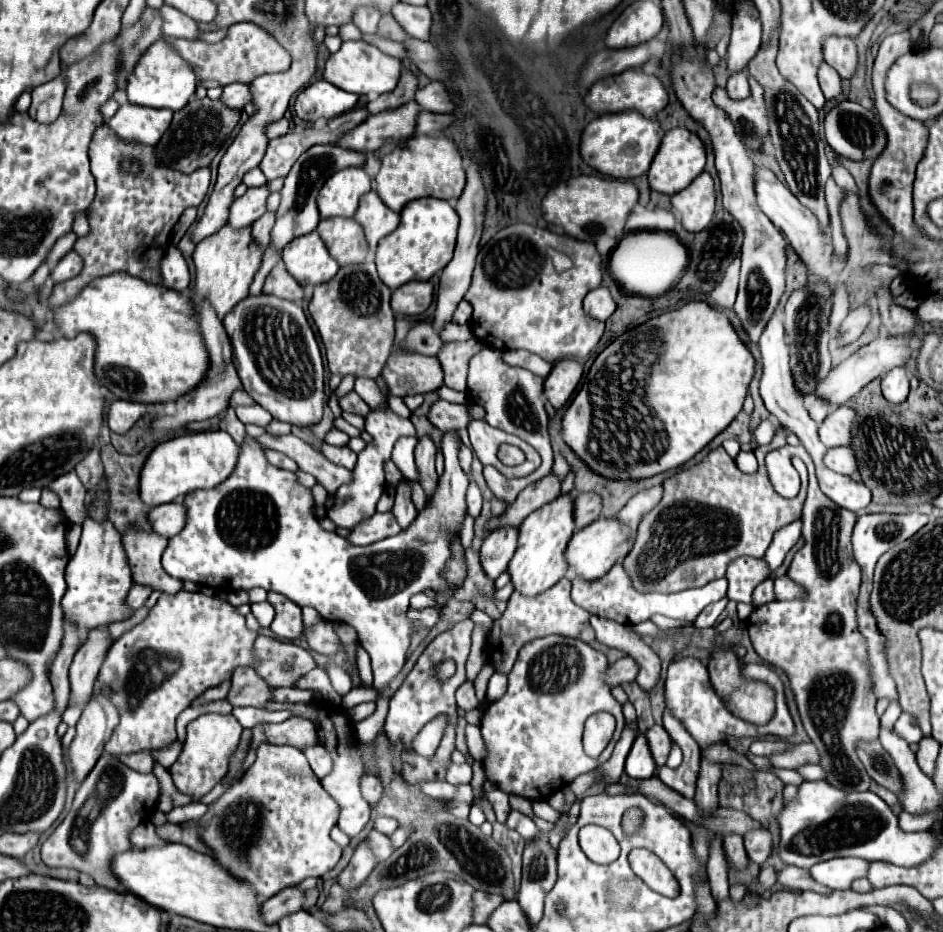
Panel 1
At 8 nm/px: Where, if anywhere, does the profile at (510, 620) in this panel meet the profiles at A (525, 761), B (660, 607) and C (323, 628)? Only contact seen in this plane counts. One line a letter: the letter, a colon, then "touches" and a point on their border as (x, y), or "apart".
A: touches (535, 639)
B: touches (573, 601)
C: apart

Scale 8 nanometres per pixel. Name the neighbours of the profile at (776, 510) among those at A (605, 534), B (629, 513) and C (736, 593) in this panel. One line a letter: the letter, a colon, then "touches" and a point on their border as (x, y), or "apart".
A: touches (631, 547)
B: touches (653, 507)
C: touches (739, 557)

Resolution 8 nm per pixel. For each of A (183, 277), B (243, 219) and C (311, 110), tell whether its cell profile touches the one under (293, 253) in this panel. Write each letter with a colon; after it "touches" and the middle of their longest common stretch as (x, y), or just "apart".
A: apart
B: apart
C: apart

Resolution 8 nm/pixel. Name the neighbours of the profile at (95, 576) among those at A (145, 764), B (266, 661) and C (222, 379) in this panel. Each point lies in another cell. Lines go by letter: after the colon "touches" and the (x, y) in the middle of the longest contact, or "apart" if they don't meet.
A: apart
B: apart
C: apart

